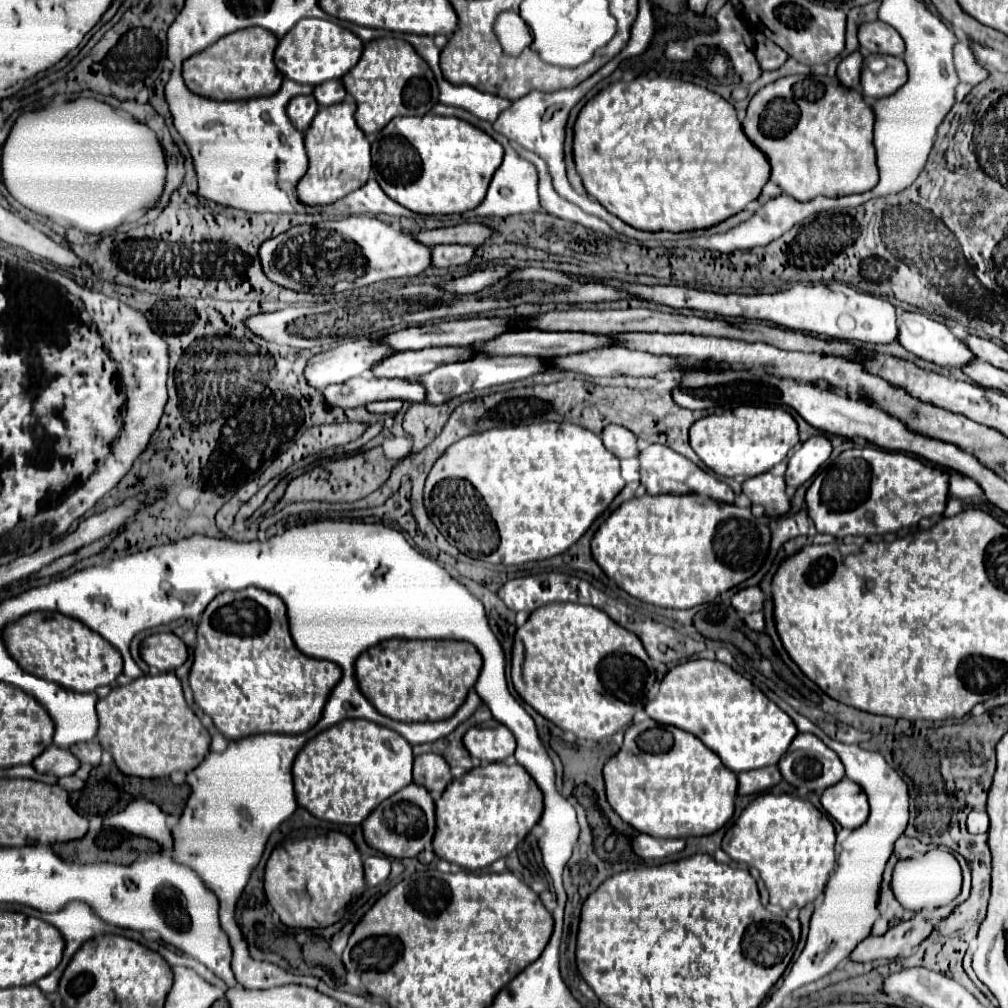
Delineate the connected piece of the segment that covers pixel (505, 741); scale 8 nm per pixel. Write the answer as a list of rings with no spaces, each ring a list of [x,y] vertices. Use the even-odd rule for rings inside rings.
[[[487,720],[467,730],[463,744],[481,762],[503,762],[515,752],[515,736],[497,720]]]

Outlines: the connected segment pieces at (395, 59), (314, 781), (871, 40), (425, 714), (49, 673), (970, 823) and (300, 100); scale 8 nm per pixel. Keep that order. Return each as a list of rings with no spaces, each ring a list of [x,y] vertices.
[[[399,38],[367,42],[357,66],[343,76],[343,84],[357,102],[355,120],[365,134],[381,132],[395,116],[425,116],[439,102],[439,88],[429,64],[409,42]]]
[[[343,720],[311,738],[297,754],[295,796],[319,820],[361,824],[385,798],[413,782],[411,770],[413,750],[401,734],[369,720]]]
[[[875,20],[865,22],[859,28],[859,42],[861,48],[871,54],[889,54],[889,56],[903,56],[903,38],[893,30],[893,26]]]
[[[391,638],[367,648],[355,662],[355,674],[365,698],[393,720],[447,720],[475,686],[483,658],[471,642]]]
[[[31,612],[9,624],[5,628],[5,646],[23,670],[73,692],[93,692],[99,686],[115,684],[123,674],[123,660],[117,648],[83,622],[59,612]]]
[[[973,810],[967,818],[967,830],[971,834],[985,834],[989,828],[989,816],[985,810]]]
[[[297,96],[287,106],[287,116],[291,124],[301,132],[305,132],[311,126],[317,112],[319,112],[319,106],[313,96]]]

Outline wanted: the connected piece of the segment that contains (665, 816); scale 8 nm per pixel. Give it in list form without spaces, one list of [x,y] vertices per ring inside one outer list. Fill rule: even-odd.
[[[651,718],[635,722],[625,732],[625,742],[621,750],[605,764],[605,788],[611,808],[633,828],[649,836],[661,838],[685,838],[685,836],[705,836],[717,832],[735,810],[737,776],[721,764],[721,758],[709,750],[697,736],[667,724],[659,724]]]

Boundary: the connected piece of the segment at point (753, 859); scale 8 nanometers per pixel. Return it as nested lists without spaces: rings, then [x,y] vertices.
[[[767,792],[757,796],[727,830],[721,846],[733,860],[745,862],[747,866],[759,870],[761,880],[769,890],[769,902],[781,906],[783,910],[803,908],[805,904],[813,902],[823,892],[823,886],[835,868],[835,826],[811,802],[789,794]]]

